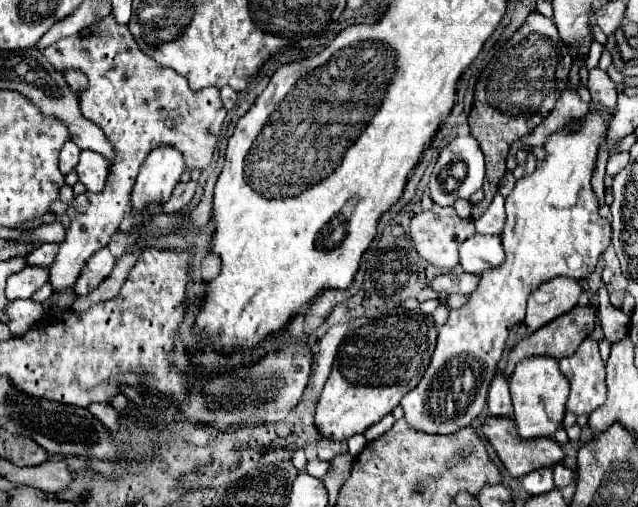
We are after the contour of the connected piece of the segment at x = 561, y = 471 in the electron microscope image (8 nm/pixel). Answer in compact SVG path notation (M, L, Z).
M563 463L555 465L553 473L555 473L555 485L557 487L565 487L565 485L571 485L575 481L575 471L569 469L569 467L565 467Z

